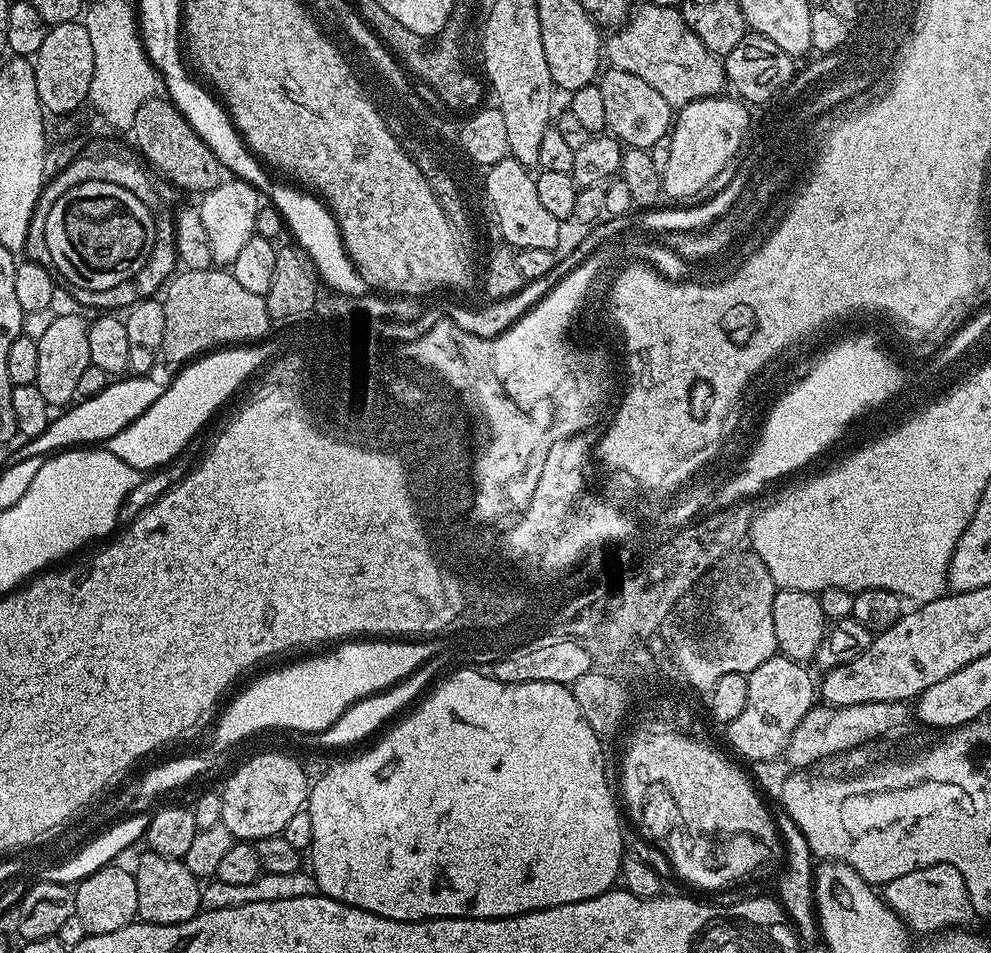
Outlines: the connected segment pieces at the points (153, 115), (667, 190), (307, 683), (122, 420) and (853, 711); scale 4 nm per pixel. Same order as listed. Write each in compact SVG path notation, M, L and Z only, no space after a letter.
M157 94L142 102L138 114L134 114L130 135L136 139L134 147L141 157L161 177L164 175L174 187L184 192L203 194L234 179L230 170L226 170L226 166L214 158L214 150L210 150L210 146L206 146L206 142L194 134L194 126L190 126L172 101L163 95Z
M728 94L695 100L679 109L670 129L673 141L670 162L662 175L663 195L669 196L672 202L688 202L707 184L714 183L723 174L724 167L735 158L736 151L743 147L744 125L749 115L748 104Z
M439 639L348 640L336 647L327 655L290 664L250 683L221 712L212 736L215 748L226 750L264 730L324 731L352 699L405 675L442 644Z
M160 366L149 375L132 374L127 378L120 378L109 383L108 388L102 390L102 394L94 394L81 399L79 402L73 403L67 410L61 411L64 413L61 416L59 413L40 436L25 439L21 448L13 447L9 451L3 467L15 466L32 455L47 457L57 450L71 450L77 446L96 446L101 442L107 442L112 435L116 435L124 427L130 426L140 415L149 410L150 406L154 406L163 392L171 386L173 377L174 372L171 367Z
M887 700L886 702L862 702L854 706L838 706L833 708L831 704L817 703L794 726L794 734L790 734L790 742L784 748L783 759L792 763L796 770L806 770L810 764L818 760L824 760L827 756L836 756L839 752L846 752L850 748L858 748L862 744L868 744L871 740L880 740L899 728L908 724L908 719L913 719L914 712L905 701Z

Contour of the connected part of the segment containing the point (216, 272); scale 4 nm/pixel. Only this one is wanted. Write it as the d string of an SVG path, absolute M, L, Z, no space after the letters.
M213 266L206 270L181 271L168 281L162 292L164 309L166 310L166 330L162 338L160 355L163 363L168 366L184 366L189 362L204 356L213 350L223 349L225 346L247 346L253 342L260 342L269 334L268 327L274 324L264 297L250 294L238 283L238 278L232 276L231 271L221 270Z

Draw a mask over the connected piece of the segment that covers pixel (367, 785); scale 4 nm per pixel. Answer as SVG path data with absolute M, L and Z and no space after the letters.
M464 666L461 669L453 676L445 675L407 713L409 716L401 724L393 723L393 728L389 727L383 733L385 736L373 748L349 760L332 762L326 774L311 785L306 811L314 829L310 871L316 878L317 889L331 900L391 920L501 920L507 916L521 916L543 908L582 902L609 891L617 883L620 864L626 853L624 832L620 829L622 812L616 809L616 800L608 785L604 752L600 749L601 737L590 730L586 718L582 718L582 710L578 710L578 702L574 702L571 687L554 682L503 684L491 674L484 673L483 676L480 673L483 671L475 667Z

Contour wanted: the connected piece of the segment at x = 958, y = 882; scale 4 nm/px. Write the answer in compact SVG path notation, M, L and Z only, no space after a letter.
M949 864L922 866L922 870L902 874L902 878L894 878L894 882L883 885L882 895L913 933L940 934L963 925L960 923L970 916L966 882Z

